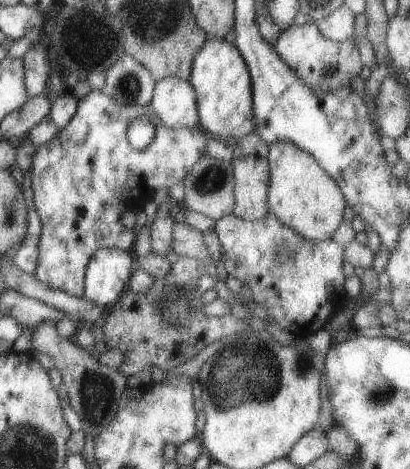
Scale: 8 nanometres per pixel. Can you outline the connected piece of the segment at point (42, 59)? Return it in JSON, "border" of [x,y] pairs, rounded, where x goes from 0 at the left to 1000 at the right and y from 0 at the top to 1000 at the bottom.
{"border":[[[100,92],[76,98],[51,124],[59,139],[59,179],[71,205],[105,200],[122,160],[115,113]]]}

